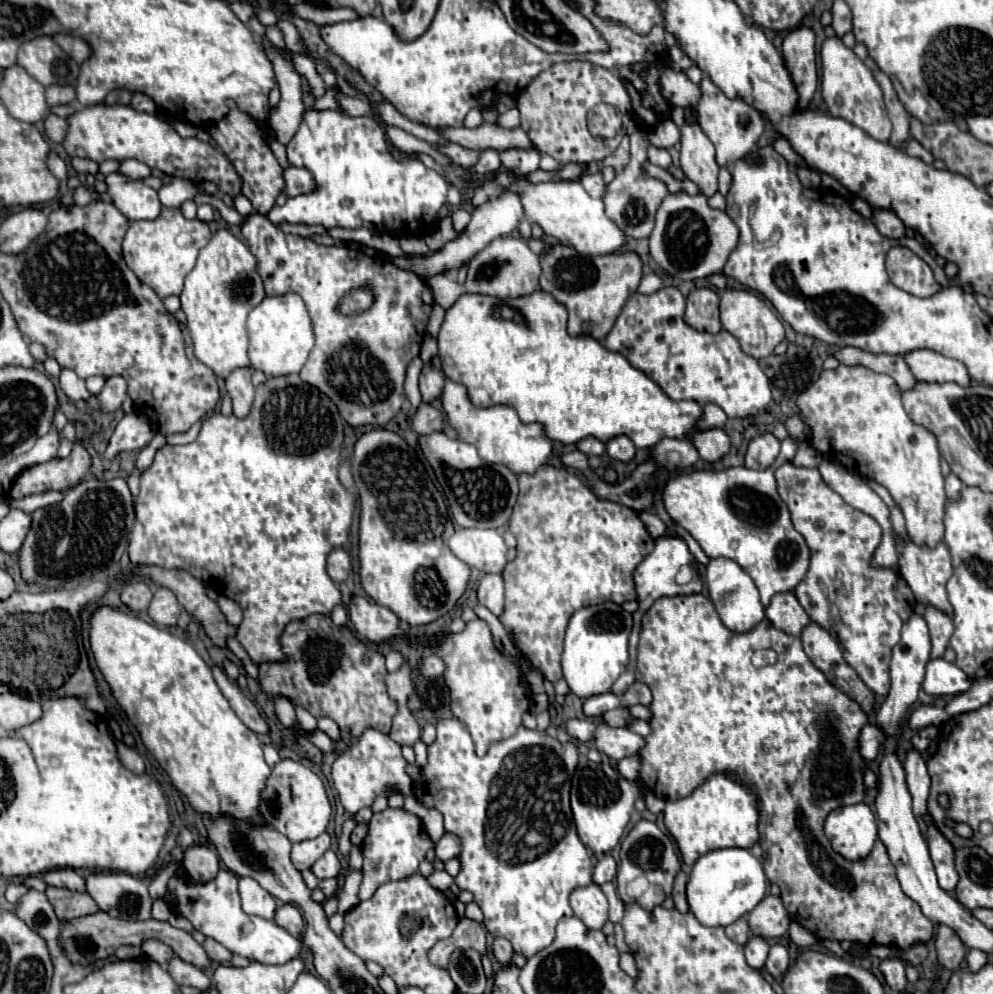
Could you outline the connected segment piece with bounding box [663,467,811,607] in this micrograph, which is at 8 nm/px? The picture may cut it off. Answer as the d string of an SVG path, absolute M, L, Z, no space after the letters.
M729 467L723 471L683 473L667 481L663 491L663 503L667 513L673 517L673 521L691 533L691 537L701 545L701 549L709 559L717 557L733 559L743 571L749 573L749 577L755 581L759 589L763 607L771 603L773 595L793 591L805 579L811 553L803 535L795 531L789 517L789 509L785 507L785 503L777 493L773 469L753 471L747 467Z

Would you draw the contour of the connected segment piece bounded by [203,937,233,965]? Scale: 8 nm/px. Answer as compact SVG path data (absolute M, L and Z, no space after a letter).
M205 939L205 943L203 943L203 947L205 947L205 951L207 951L207 955L211 957L211 961L215 961L215 963L229 963L231 961L231 957L233 957L233 953L227 949L227 947L223 947L221 943L217 943L215 939Z

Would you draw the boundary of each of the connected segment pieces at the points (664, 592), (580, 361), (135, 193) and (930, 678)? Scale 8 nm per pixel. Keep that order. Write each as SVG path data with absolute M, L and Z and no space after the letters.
M661 537L661 539L657 539L655 541L655 549L651 551L651 555L647 555L641 563L639 563L639 567L635 569L635 573L633 573L633 581L635 581L635 591L637 591L637 603L639 603L639 609L633 613L633 626L631 630L631 637L629 637L629 665L627 665L627 669L619 675L619 679L613 683L613 687L611 687L611 691L615 693L615 695L623 695L625 691L627 691L627 687L629 685L633 685L633 681L636 681L635 677L633 677L633 671L636 671L636 658L637 653L635 647L637 647L637 642L639 641L639 633L641 630L642 618L645 614L645 611L657 601L657 599L661 599L661 597L677 597L677 595L681 595L681 597L685 597L685 595L695 595L695 593L701 593L701 579L693 579L689 585L683 585L683 587L679 587L679 585L675 585L675 575L679 573L679 569L683 567L683 565L691 565L693 563L693 555L689 553L689 549L687 549L687 545L685 545L685 541L683 539L679 539L679 537Z
M539 289L539 291L535 291L533 295L527 295L527 297L523 297L523 299L499 299L499 297L491 297L491 295L467 295L467 293L465 293L465 295L461 295L461 297L455 301L453 307L447 309L445 321L443 321L443 325L441 325L441 329L439 329L439 335L437 335L437 343L439 343L439 357L441 357L443 373L445 373L449 379L457 381L457 383L463 381L463 385L465 385L467 391L469 391L469 397L471 397L473 405L477 405L477 403L499 403L499 405L503 403L503 405L509 405L509 407L513 407L513 409L517 411L521 423L539 423L539 425L543 425L545 435L547 435L549 439L553 439L553 441L577 443L577 441L581 441L581 439L585 439L585 437L595 437L595 439L599 439L601 443L607 443L607 441L611 441L613 437L629 435L631 441L635 443L635 447L639 447L639 449L649 449L649 447L657 445L657 443L663 439L663 435L665 435L665 437L673 437L673 439L689 439L689 441L695 445L695 449L699 451L699 457L701 457L705 463L717 463L717 461L721 461L723 457L727 457L729 451L731 451L731 439L729 439L729 435L725 433L725 429L721 429L721 427L697 429L697 427L695 427L695 423L697 423L697 421L701 419L701 415L703 415L703 407L701 407L697 401L693 401L693 399L689 399L689 401L673 401L673 399L669 399L669 397L663 393L663 389L661 389L655 381L651 381L643 371L635 369L621 353L613 353L613 351L605 349L605 347L603 347L597 339L593 339L591 335L571 337L571 335L567 333L567 309L565 309L565 305L559 303L559 301L557 301L551 293L547 293L547 291L541 291L541 289Z
M111 173L107 175L107 185L113 205L129 221L153 221L161 215L161 201L157 191L143 181L131 181L119 177L119 173Z
M931 659L927 663L927 673L923 681L923 691L935 697L941 695L959 695L969 689L971 681L969 677L953 663L947 663L943 659Z

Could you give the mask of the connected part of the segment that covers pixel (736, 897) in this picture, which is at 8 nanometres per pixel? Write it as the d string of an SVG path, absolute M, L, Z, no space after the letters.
M715 849L701 855L693 865L687 881L687 901L699 923L707 927L725 927L749 913L765 897L765 889L767 879L763 865L749 849Z

